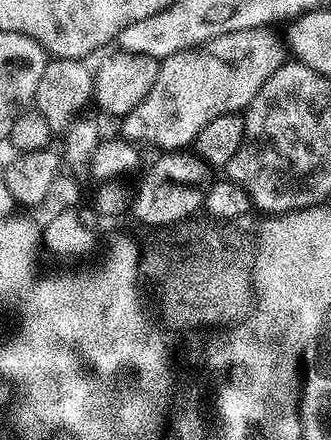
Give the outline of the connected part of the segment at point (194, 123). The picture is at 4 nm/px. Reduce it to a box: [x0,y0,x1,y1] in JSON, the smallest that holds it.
[120,27,287,152]

